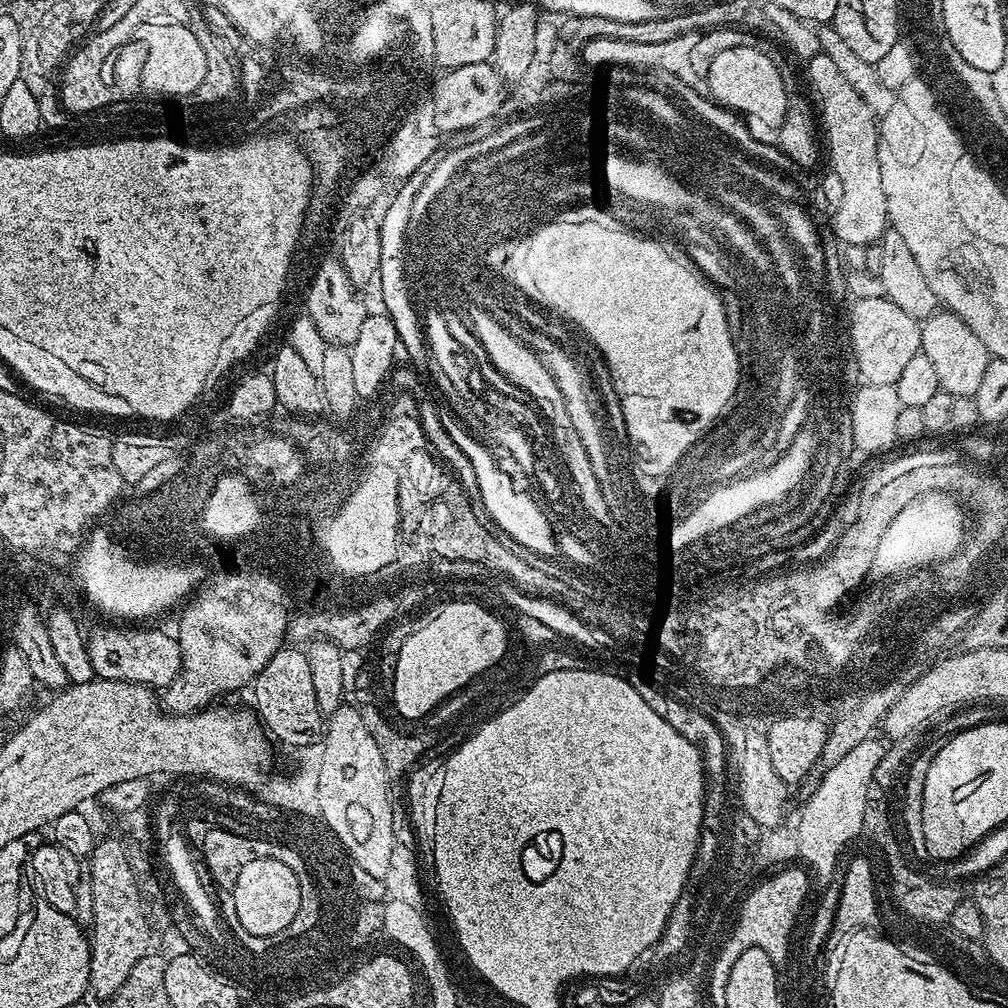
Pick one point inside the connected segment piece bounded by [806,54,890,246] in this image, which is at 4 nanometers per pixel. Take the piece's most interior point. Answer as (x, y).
(849, 126)

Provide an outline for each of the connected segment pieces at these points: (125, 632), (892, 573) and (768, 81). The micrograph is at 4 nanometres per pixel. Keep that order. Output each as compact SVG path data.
M106 622L87 633L87 647L93 674L101 680L118 680L144 684L153 690L164 690L180 675L182 650L170 631L148 626L129 626L124 622Z
M928 496L921 504L912 504L902 522L893 533L884 535L880 544L878 566L889 578L900 578L917 568L934 564L936 561L954 555L961 543L965 541L966 523L964 508L952 504L944 496Z
M738 46L737 48L724 49L718 53L714 62L710 62L710 75L714 85L715 103L721 105L734 113L754 122L757 120L760 124L772 130L779 129L780 123L784 121L788 99L786 98L786 86L784 85L785 73L769 58L760 47Z

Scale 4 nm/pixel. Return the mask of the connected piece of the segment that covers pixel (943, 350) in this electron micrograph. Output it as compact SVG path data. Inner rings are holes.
M936 310L923 321L920 330L920 352L934 365L938 373L941 389L952 397L975 397L978 386L982 386L982 378L986 375L986 366L990 359L986 346L982 346L982 338L962 322L960 316L951 310Z

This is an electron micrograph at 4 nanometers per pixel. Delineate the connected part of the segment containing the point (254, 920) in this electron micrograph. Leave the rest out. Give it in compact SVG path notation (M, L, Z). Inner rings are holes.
M255 860L246 862L242 870L234 877L232 888L232 908L236 911L236 920L244 927L243 931L252 938L258 936L276 936L287 933L294 922L294 914L298 914L298 906L301 904L300 887L298 878L290 866L282 866L282 862L273 860Z

